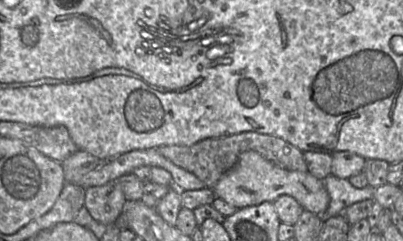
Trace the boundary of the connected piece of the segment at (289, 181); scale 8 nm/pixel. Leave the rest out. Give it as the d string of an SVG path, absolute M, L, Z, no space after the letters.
M257 151L241 153L238 162L220 178L212 190L216 197L237 209L259 205L265 201L274 202L281 195L290 195L305 210L324 217L330 202L329 194L322 180L314 177L309 171L301 172L281 168Z

